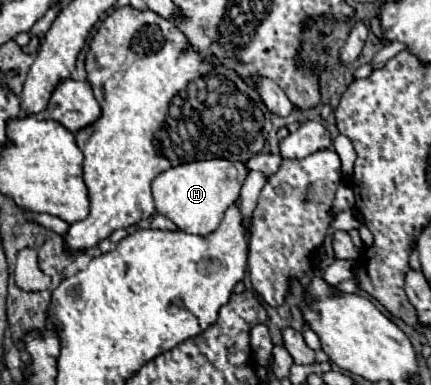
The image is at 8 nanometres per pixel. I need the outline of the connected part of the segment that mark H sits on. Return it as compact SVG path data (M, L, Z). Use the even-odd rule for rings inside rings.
M224 158L198 160L172 166L170 170L158 174L152 182L152 194L156 210L166 218L170 218L180 230L188 234L206 236L220 226L226 208L234 200L238 200L244 180L246 180L246 166L242 162L232 162Z

